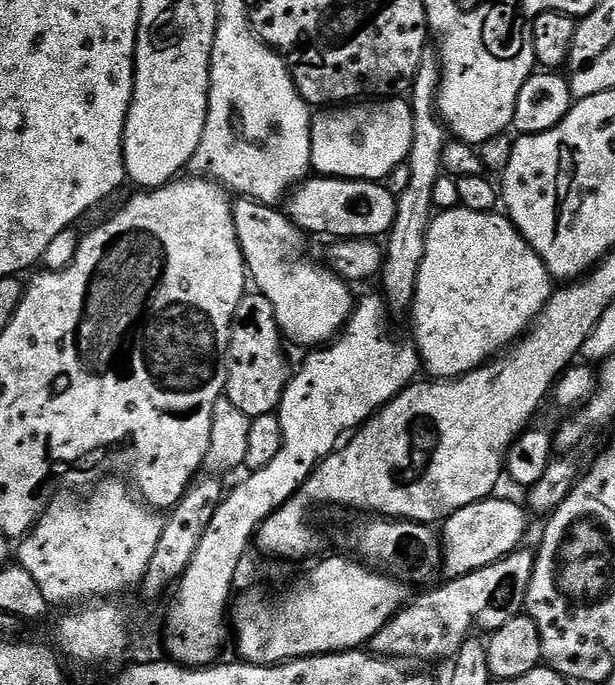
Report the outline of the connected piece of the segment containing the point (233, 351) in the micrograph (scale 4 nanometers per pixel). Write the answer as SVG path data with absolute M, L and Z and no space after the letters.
M255 290L249 291L234 310L228 348L224 351L224 396L234 402L242 414L254 417L279 409L290 379L283 343L270 298Z

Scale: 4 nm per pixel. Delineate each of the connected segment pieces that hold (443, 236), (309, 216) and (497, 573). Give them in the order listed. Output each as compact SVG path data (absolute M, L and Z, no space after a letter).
M457 206L433 215L428 225L416 293L410 308L412 332L416 335L414 347L420 354L423 371L429 377L450 380L488 363L527 332L552 297L554 281L542 258L538 258L507 215L500 213L499 216L498 213L496 210L479 212Z
M319 174L313 175L311 178L305 179L303 182L296 185L286 197L286 215L301 233L309 234L313 232L316 236L332 236L328 238L339 238L341 240L366 240L369 238L384 238L387 237L388 232L394 226L394 218L396 217L396 201L397 197L390 194L390 190L383 183L374 180L343 180L337 176L321 176Z
M517 550L511 552L509 556L502 557L498 562L493 564L488 564L484 568L479 568L473 572L468 572L464 576L453 576L451 578L445 579L445 584L440 584L437 588L432 588L429 592L424 592L420 597L415 600L415 598L409 599L405 603L404 607L396 613L395 616L390 617L386 622L386 626L382 626L382 630L378 630L378 634L374 634L370 641L370 648L373 653L377 656L382 656L385 658L391 658L397 662L408 662L404 660L428 660L431 656L448 656L451 657L454 653L460 649L461 645L464 644L468 637L473 635L472 632L475 628L485 628L485 633L491 634L497 632L502 626L510 620L512 616L521 615L525 611L526 601L528 599L528 587L530 586L530 578L532 577L532 571L534 570L534 562L536 561L535 555L531 551L524 552L525 550Z

